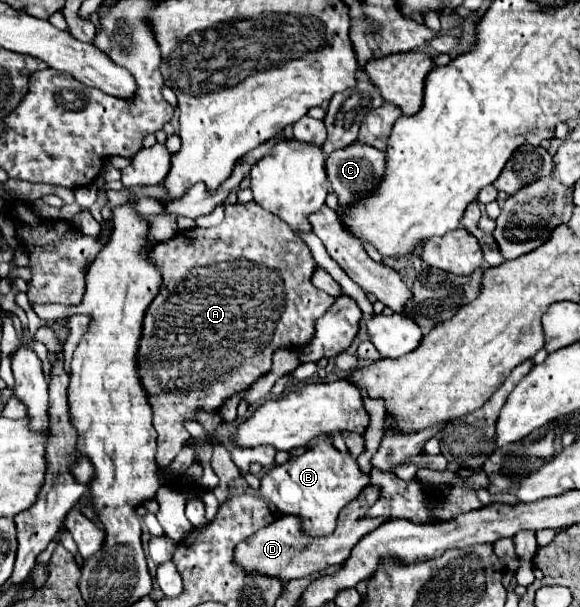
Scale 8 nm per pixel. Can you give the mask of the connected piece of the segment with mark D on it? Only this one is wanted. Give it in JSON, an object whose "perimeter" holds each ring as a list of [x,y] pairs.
{"perimeter":[[[368,486],[354,502],[350,502],[340,518],[338,518],[338,526],[332,534],[322,536],[322,538],[312,538],[308,534],[302,534],[302,520],[294,518],[294,516],[280,516],[278,522],[258,530],[258,534],[252,534],[250,538],[246,538],[244,542],[240,542],[236,546],[234,552],[234,560],[246,570],[246,572],[260,572],[260,574],[268,574],[268,576],[276,576],[284,582],[294,580],[294,578],[302,578],[308,576],[312,572],[320,572],[328,566],[340,564],[350,556],[350,550],[360,542],[362,536],[366,536],[368,532],[376,530],[380,524],[388,522],[390,518],[370,518],[366,516],[368,508],[378,500],[378,486]]]}

